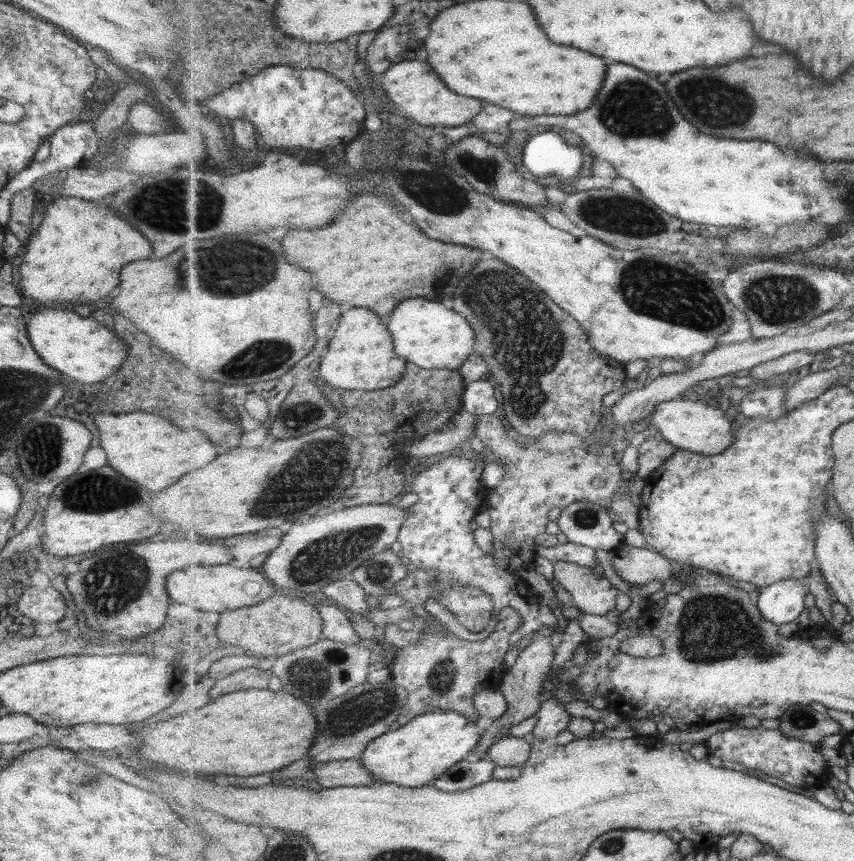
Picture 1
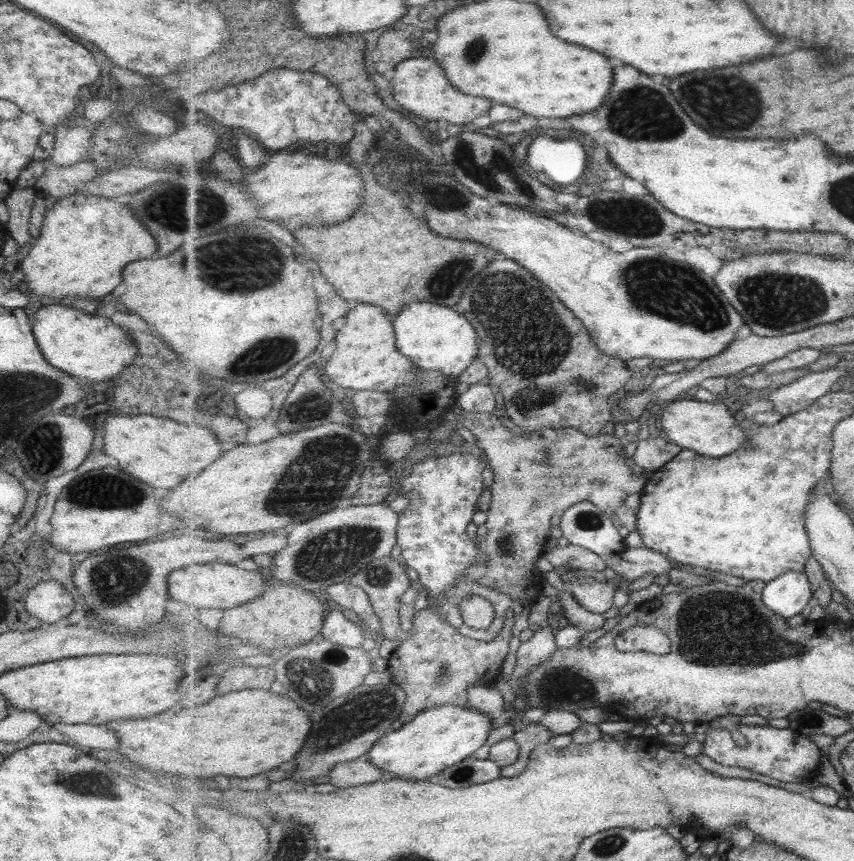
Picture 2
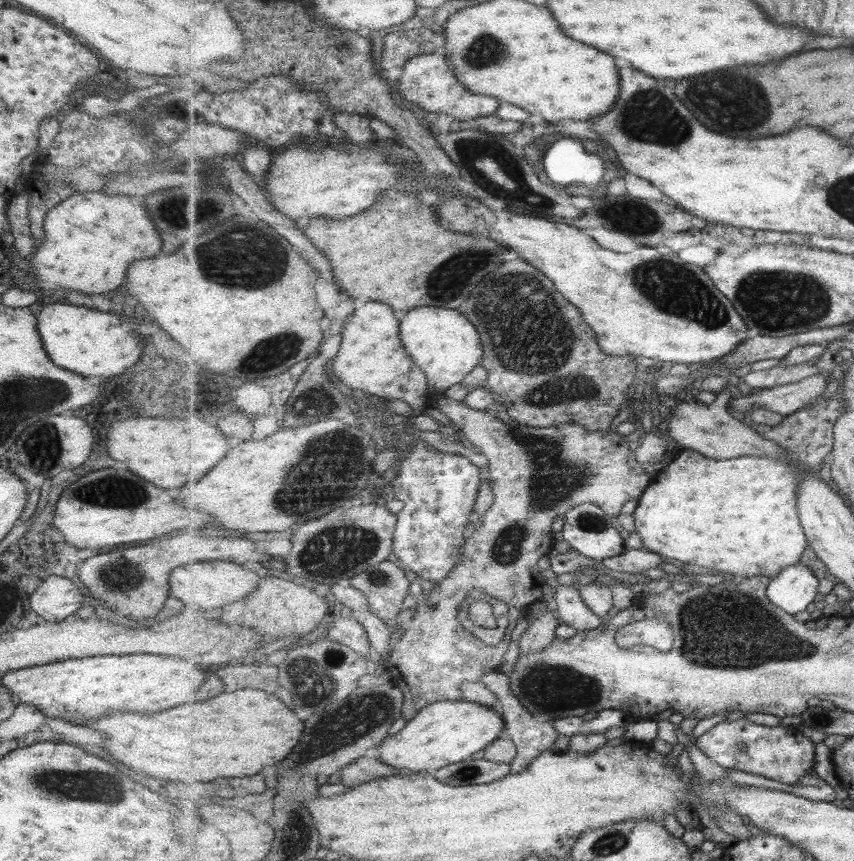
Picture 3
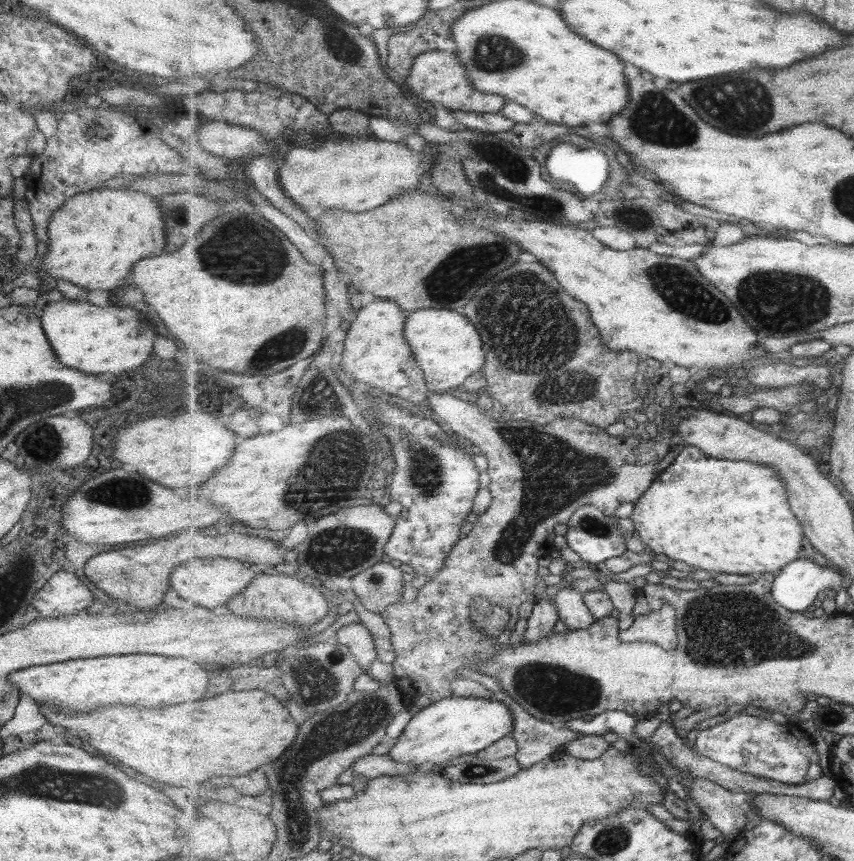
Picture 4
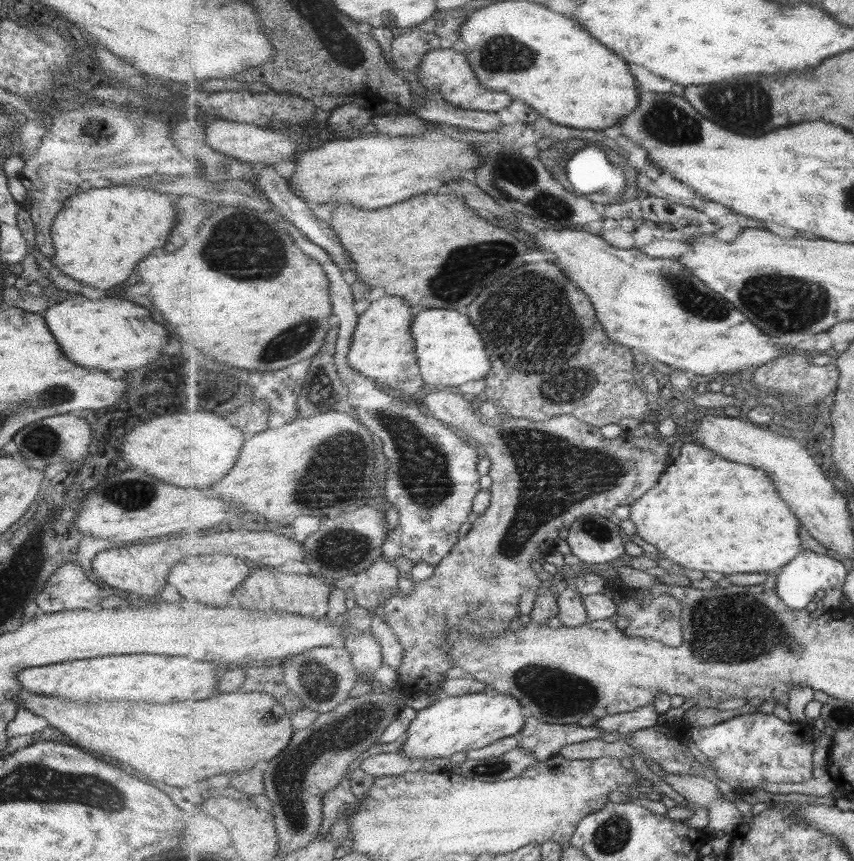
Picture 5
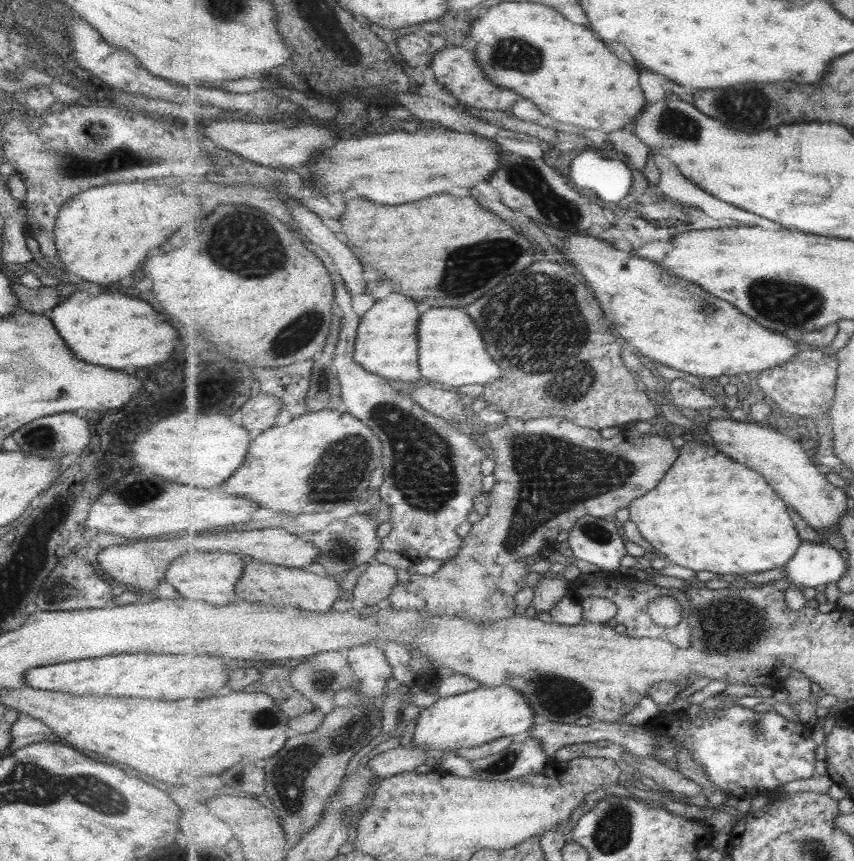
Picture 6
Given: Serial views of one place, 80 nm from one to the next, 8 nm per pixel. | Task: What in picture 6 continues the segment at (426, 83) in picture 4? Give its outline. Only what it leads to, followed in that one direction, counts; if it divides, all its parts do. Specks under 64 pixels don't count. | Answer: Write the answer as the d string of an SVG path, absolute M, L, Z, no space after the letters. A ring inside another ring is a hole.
M448 46L434 54L432 64L437 82L450 91L457 100L457 104L469 106L470 108L479 108L487 110L505 110L511 111L513 105L522 98L515 90L503 88L494 84L491 78L485 74L485 71L477 62L476 51L471 48Z

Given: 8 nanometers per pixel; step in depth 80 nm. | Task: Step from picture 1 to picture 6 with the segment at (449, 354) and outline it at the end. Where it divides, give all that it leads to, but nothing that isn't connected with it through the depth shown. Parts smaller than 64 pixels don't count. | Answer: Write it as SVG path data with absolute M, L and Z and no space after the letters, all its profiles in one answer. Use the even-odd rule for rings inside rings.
M431 307L421 315L419 335L420 370L426 379L459 388L469 384L486 386L504 377L503 370L491 358L479 328L461 308Z

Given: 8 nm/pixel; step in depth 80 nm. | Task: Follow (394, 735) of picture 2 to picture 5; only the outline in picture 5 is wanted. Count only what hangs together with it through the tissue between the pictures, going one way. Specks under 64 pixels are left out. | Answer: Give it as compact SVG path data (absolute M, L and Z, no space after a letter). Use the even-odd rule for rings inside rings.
M492 690L458 697L442 696L417 711L405 731L406 741L401 749L411 758L449 758L457 752L485 748L502 738L519 734L526 725L526 715L527 711L517 698L503 693L494 694Z

